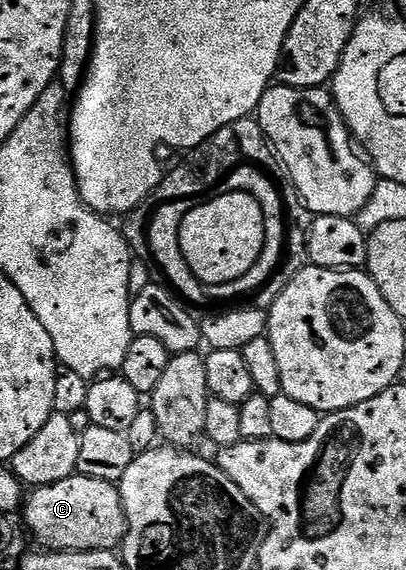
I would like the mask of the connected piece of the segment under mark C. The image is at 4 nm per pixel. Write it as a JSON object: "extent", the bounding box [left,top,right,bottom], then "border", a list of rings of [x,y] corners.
{"extent":[24,475,126,552],"border":[[[75,475],[60,483],[37,486],[31,493],[34,494],[31,497],[29,494],[24,501],[26,525],[30,528],[31,535],[42,544],[39,546],[45,547],[47,550],[57,552],[117,550],[121,546],[122,540],[126,538],[126,512],[115,482]]]}

